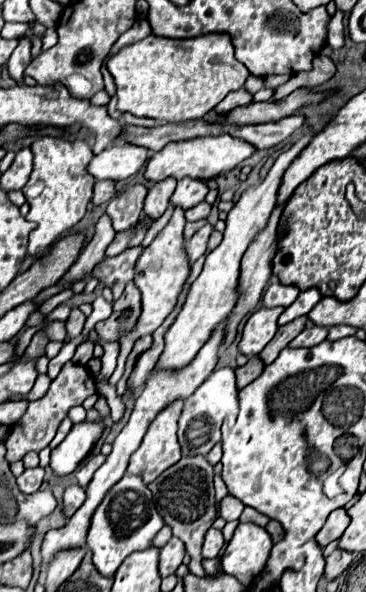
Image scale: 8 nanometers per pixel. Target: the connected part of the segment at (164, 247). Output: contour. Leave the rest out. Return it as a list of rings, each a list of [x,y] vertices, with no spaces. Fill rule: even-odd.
[[[177,206],[169,224],[157,234],[157,238],[151,242],[151,246],[145,248],[137,260],[135,286],[141,290],[141,316],[139,316],[139,326],[133,326],[129,332],[119,336],[119,340],[117,340],[119,342],[119,356],[117,356],[117,368],[113,372],[113,384],[117,384],[119,378],[123,376],[125,358],[129,356],[135,340],[139,340],[145,334],[155,332],[177,304],[177,296],[183,290],[183,284],[189,276],[189,264],[187,264],[187,256],[183,252],[183,242],[185,242],[183,240],[183,226],[185,226],[185,216],[183,216],[183,210]]]

